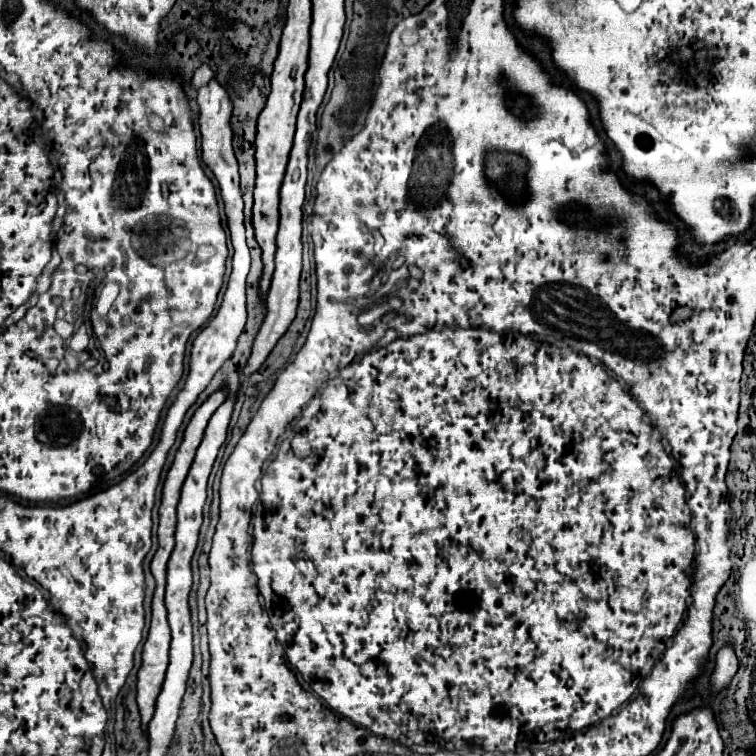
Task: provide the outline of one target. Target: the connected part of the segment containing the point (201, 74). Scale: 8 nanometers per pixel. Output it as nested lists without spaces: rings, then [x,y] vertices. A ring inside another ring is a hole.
[[[202,65],[202,67],[196,69],[196,75],[194,75],[194,79],[192,79],[192,87],[200,89],[200,85],[206,85],[212,77],[214,77],[214,71],[212,71],[208,65]]]

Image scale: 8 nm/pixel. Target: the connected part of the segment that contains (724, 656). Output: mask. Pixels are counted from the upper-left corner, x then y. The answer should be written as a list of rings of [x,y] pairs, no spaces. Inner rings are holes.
[[[726,645],[718,651],[718,657],[716,657],[716,669],[710,677],[712,689],[720,691],[720,689],[728,687],[728,683],[736,675],[736,671],[738,671],[738,659],[734,655],[734,649],[730,645]]]

